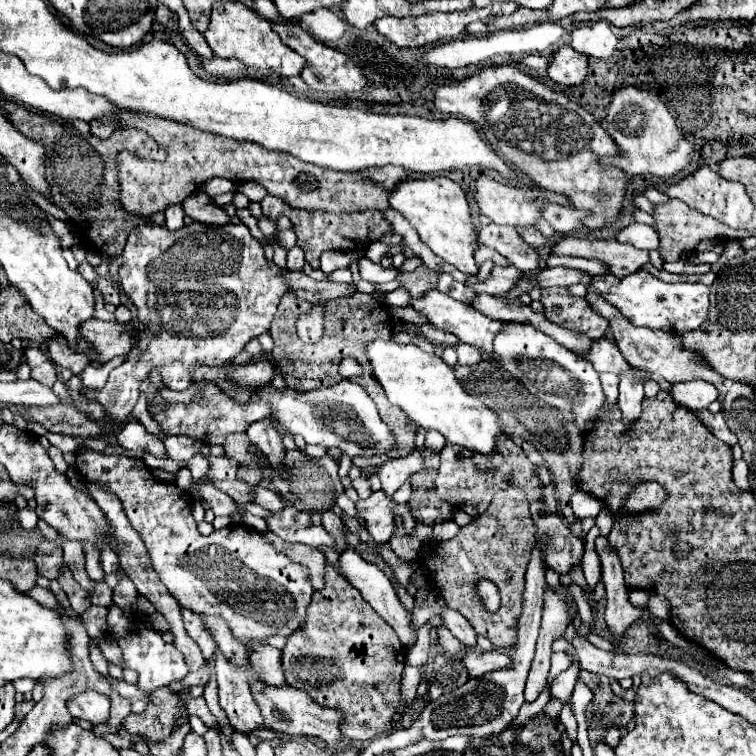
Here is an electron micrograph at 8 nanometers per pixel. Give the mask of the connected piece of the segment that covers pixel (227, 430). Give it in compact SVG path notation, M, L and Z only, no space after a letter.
M340 381L332 387L296 391L292 387L276 389L274 385L260 385L252 389L248 401L236 401L220 391L218 385L204 383L200 385L200 399L188 403L164 403L160 413L154 413L152 419L162 427L164 435L188 435L210 445L222 445L230 433L246 431L252 423L270 419L274 427L290 435L302 435L306 443L326 445L328 449L336 447L342 453L354 455L382 455L394 445L394 437L386 423L378 417L376 405L368 393L352 381Z

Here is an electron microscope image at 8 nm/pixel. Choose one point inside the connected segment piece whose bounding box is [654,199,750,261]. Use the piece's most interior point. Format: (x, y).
(681, 229)

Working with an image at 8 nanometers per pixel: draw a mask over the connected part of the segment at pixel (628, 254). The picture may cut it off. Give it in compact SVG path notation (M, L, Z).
M564 237L554 247L556 255L572 255L572 257L586 257L586 259L598 259L608 263L610 271L616 277L630 275L632 271L638 271L642 265L646 265L648 251L636 249L632 245L624 245L618 241L600 241L600 239L576 239L576 237Z

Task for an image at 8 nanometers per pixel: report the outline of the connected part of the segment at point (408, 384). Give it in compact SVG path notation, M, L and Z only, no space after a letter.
M372 341L366 347L366 353L390 403L402 407L420 427L436 429L446 437L448 443L468 447L470 451L482 455L492 455L496 451L496 441L500 435L504 435L498 415L476 397L466 393L454 369L446 365L442 357L424 353L414 343L398 345L394 341Z

